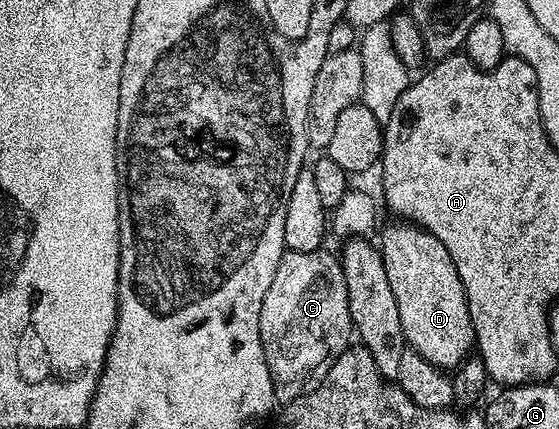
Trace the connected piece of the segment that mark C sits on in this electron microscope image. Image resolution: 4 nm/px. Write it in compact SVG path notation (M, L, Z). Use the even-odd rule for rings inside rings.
M327 250L284 251L277 274L273 274L269 290L265 290L265 302L261 302L259 329L276 401L296 400L312 392L353 340L340 257L330 256Z

